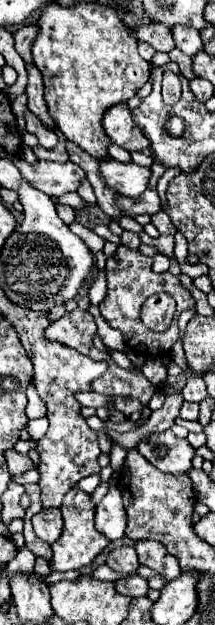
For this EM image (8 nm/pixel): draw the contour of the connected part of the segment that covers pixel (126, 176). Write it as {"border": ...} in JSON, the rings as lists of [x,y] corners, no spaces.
{"border":[[[102,160],[100,162],[100,176],[114,192],[126,196],[138,196],[148,188],[150,168],[140,168],[138,164],[122,164],[118,160]]]}

